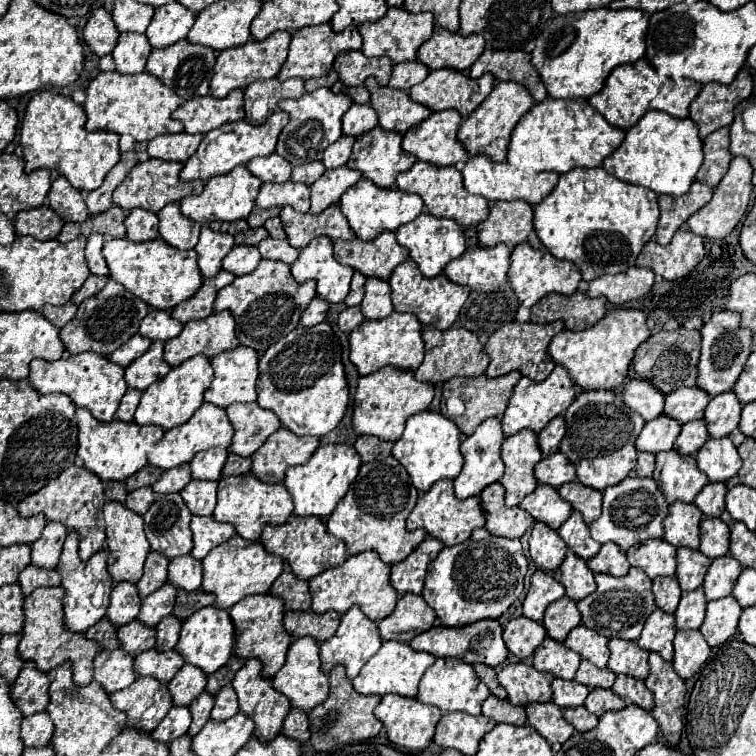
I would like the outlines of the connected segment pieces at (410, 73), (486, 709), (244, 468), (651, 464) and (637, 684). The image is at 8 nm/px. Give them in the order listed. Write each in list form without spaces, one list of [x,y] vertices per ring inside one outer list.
[[[417,61],[397,63],[397,65],[393,65],[393,73],[391,73],[389,87],[391,89],[409,91],[413,85],[421,83],[427,75],[429,75],[429,69],[425,65],[421,65],[421,63],[417,63]]]
[[[495,695],[487,697],[483,703],[483,715],[495,719],[497,723],[511,723],[511,725],[525,725],[525,709],[511,705],[507,699],[497,699]]]
[[[229,453],[227,457],[227,463],[221,471],[221,477],[231,477],[231,475],[245,475],[251,471],[251,459],[249,457],[239,457],[239,455],[233,455]]]
[[[639,453],[639,461],[637,461],[637,467],[635,467],[637,475],[639,477],[651,477],[653,469],[655,469],[655,455]]]
[[[617,675],[613,691],[619,697],[623,697],[625,701],[629,701],[641,709],[647,709],[647,711],[653,709],[653,693],[639,679],[633,679],[629,675]]]

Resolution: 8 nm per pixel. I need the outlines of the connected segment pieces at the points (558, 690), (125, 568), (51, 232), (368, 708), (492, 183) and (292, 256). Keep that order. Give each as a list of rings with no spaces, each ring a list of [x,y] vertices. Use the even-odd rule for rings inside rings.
[[[553,679],[553,703],[561,709],[565,707],[579,707],[585,703],[589,695],[589,687],[577,683],[577,681],[565,681],[565,679]]]
[[[109,501],[103,507],[103,519],[105,519],[105,533],[107,533],[107,569],[113,577],[113,581],[129,581],[137,583],[143,575],[143,563],[149,553],[149,541],[143,533],[143,517],[125,509],[125,505],[117,501]]]
[[[41,205],[37,209],[21,211],[15,217],[15,233],[17,235],[33,235],[37,239],[55,239],[63,227],[63,219],[53,213],[51,207]]]
[[[337,665],[329,673],[329,697],[325,703],[317,705],[313,711],[309,711],[309,723],[311,723],[311,745],[317,751],[329,751],[337,745],[347,743],[361,743],[371,737],[375,737],[381,731],[381,721],[373,715],[373,709],[381,701],[379,695],[361,695],[353,691],[351,681],[345,677],[345,669]]]
[[[475,155],[469,157],[465,169],[463,169],[463,185],[469,193],[473,195],[481,195],[487,201],[513,201],[513,199],[521,199],[527,201],[529,205],[537,205],[539,201],[543,201],[553,187],[557,185],[559,175],[557,173],[521,173],[517,169],[513,169],[513,165],[509,163],[493,163],[489,157],[485,155]]]
[[[267,237],[257,245],[257,249],[263,259],[275,259],[275,261],[283,261],[287,265],[293,265],[293,261],[299,257],[299,251],[295,247],[291,247],[285,239]]]

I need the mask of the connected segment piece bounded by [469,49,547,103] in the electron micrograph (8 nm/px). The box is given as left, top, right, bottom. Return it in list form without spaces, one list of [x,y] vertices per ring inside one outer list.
[[[485,51],[471,67],[469,77],[477,79],[483,73],[491,73],[497,81],[515,81],[523,85],[535,103],[547,97],[547,91],[531,65],[531,55],[525,51]]]

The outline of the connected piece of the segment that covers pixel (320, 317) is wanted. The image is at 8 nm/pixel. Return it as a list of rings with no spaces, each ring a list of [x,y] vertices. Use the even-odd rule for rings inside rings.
[[[315,297],[309,307],[301,313],[301,325],[303,327],[313,327],[317,323],[323,323],[325,321],[325,315],[327,315],[327,309],[329,309],[329,303],[327,301],[321,301],[319,297]]]

